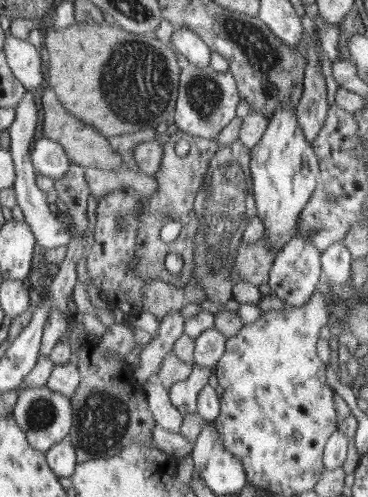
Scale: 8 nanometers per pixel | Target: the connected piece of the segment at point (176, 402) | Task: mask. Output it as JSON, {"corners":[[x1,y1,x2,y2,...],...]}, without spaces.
{"corners":[[195,365,193,373,185,381,174,383,169,388,169,399,182,415,196,412,197,396,202,387,208,384,208,378,215,368,202,368]]}

